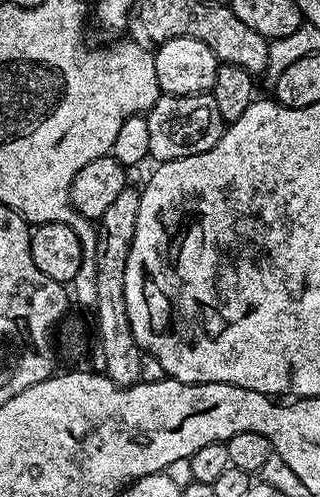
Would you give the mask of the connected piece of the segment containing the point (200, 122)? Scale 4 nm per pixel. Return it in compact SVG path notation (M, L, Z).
M207 92L186 96L163 94L147 113L147 130L151 134L149 155L154 161L164 162L203 154L203 150L211 150L211 146L219 142L226 127L227 121L219 114L219 106L215 106L212 94Z

